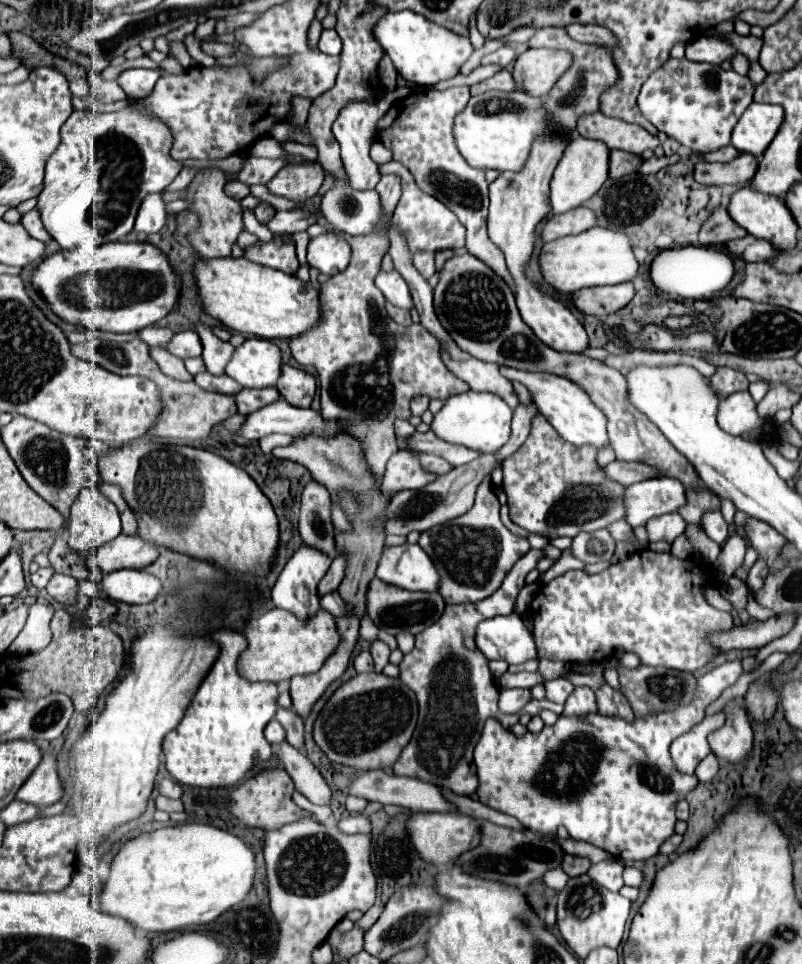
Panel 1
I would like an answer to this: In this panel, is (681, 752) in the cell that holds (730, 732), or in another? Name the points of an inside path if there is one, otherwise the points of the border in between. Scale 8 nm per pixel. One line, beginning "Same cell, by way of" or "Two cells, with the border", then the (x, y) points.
Two cells, with the border (710, 753), (707, 739), (709, 739), (709, 735), (712, 732), (718, 731), (726, 723), (726, 718), (728, 715), (727, 708)

